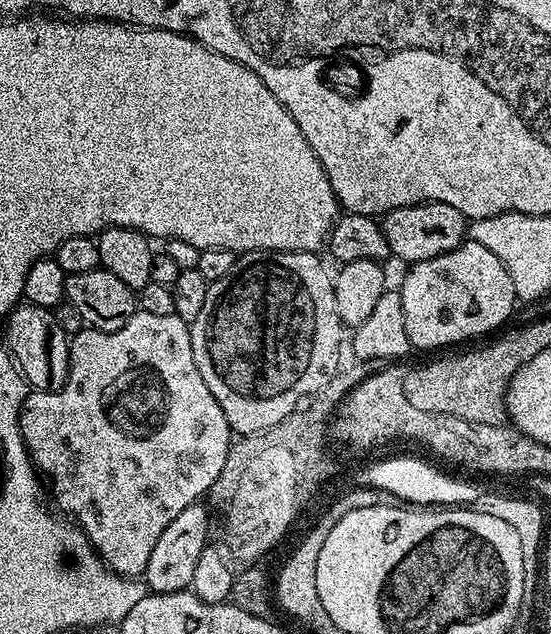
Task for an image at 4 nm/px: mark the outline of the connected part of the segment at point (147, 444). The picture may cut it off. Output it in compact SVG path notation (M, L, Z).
M139 311L132 316L130 323L126 323L126 327L118 331L107 333L101 329L85 327L81 333L71 338L68 352L68 381L53 393L29 392L20 412L20 434L32 464L43 474L46 481L48 476L47 484L50 486L51 496L54 501L56 496L57 503L61 505L59 508L79 525L90 539L92 548L108 567L129 579L139 578L146 571L146 563L150 560L150 551L154 551L154 543L158 543L158 535L162 535L162 531L170 527L171 521L181 511L186 511L186 507L197 504L212 488L226 463L228 446L234 440L233 432L228 428L226 415L222 407L218 407L218 399L210 395L206 379L202 379L202 374L198 372L198 363L194 363L192 330L189 322L177 317L175 313L150 315Z

